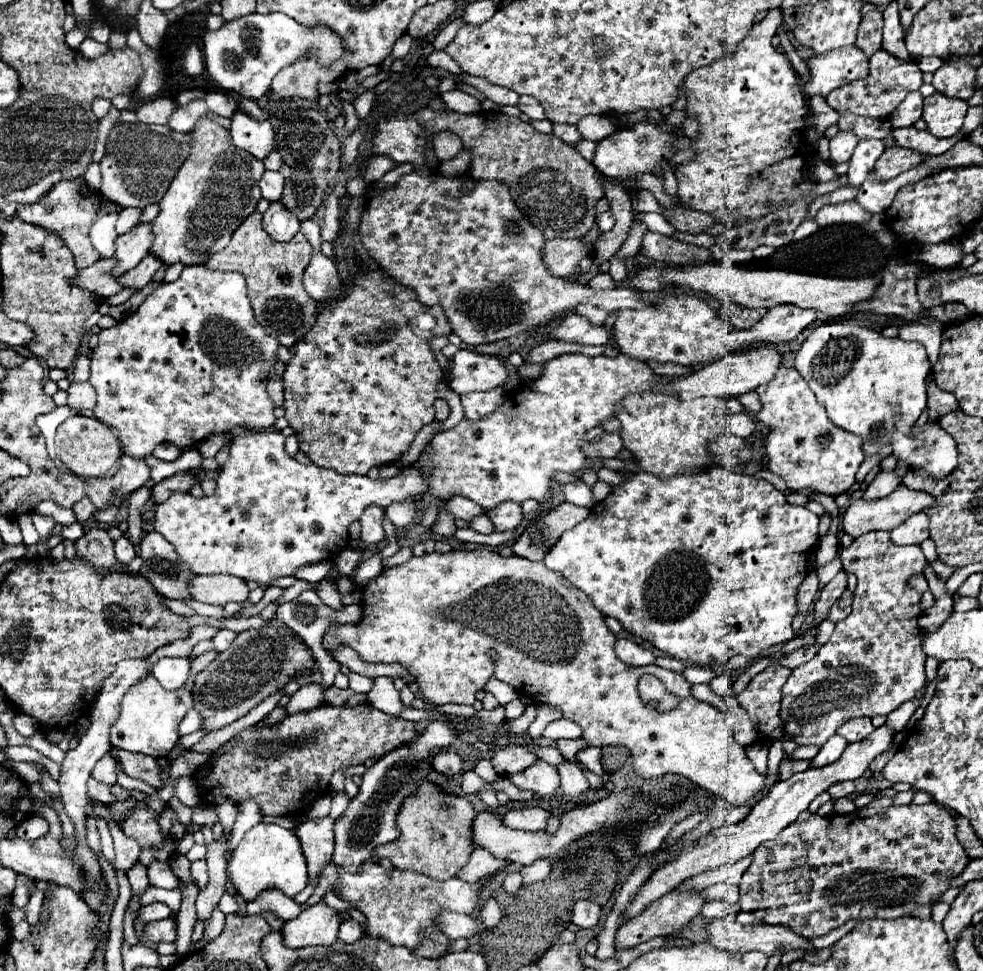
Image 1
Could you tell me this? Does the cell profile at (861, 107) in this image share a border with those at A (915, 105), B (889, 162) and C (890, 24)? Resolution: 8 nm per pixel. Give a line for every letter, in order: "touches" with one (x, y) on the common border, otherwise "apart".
A: touches (902, 101)
B: apart
C: touches (894, 56)

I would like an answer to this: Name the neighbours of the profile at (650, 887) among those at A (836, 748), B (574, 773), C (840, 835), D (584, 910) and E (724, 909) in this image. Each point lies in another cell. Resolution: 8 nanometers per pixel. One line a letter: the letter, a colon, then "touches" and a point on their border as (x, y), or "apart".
A: touches (832, 761)
B: apart
C: touches (779, 832)
D: apart
E: apart

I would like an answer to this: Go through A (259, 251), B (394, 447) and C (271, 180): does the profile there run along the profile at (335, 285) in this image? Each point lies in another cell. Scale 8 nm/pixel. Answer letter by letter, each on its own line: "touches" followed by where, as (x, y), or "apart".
A: touches (302, 283)
B: touches (334, 296)
C: apart

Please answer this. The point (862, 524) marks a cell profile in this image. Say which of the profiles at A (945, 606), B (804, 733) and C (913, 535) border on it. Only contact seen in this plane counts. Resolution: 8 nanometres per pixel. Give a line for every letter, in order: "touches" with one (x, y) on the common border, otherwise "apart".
A: apart
B: touches (872, 531)
C: touches (907, 519)

